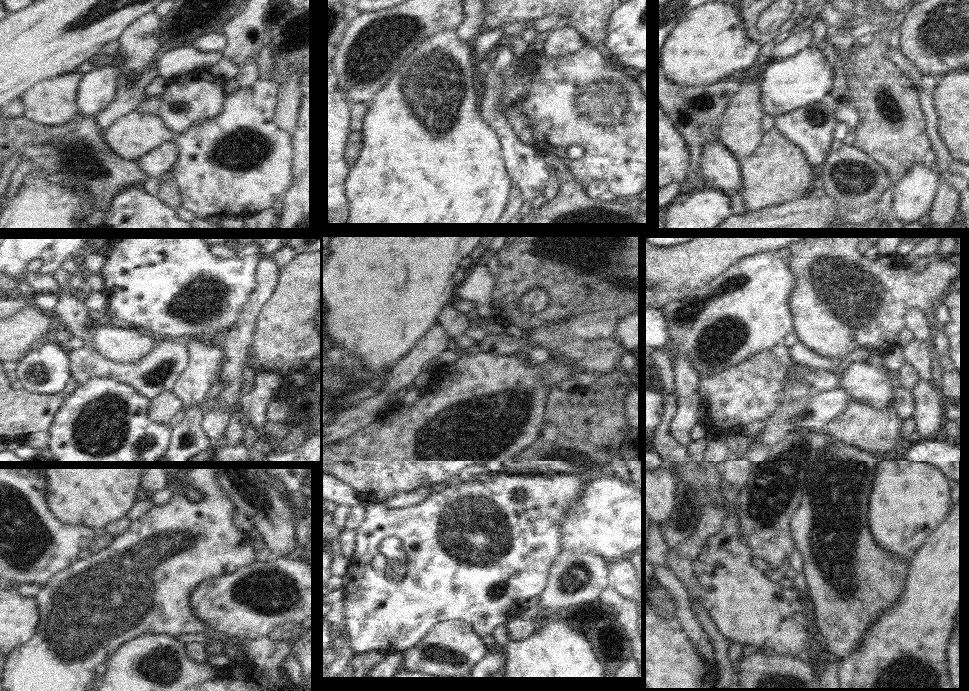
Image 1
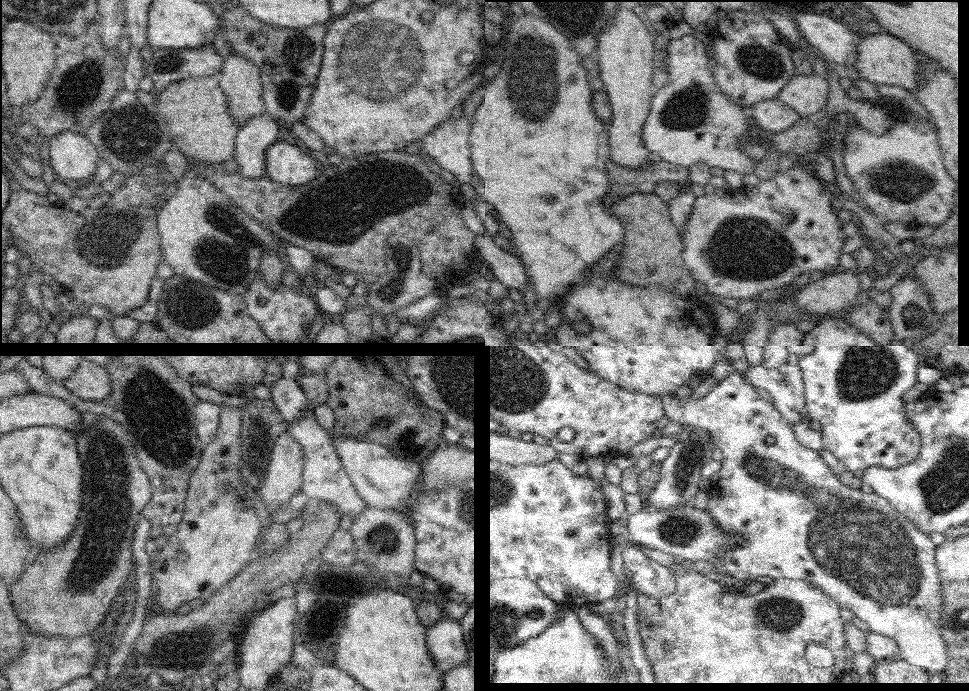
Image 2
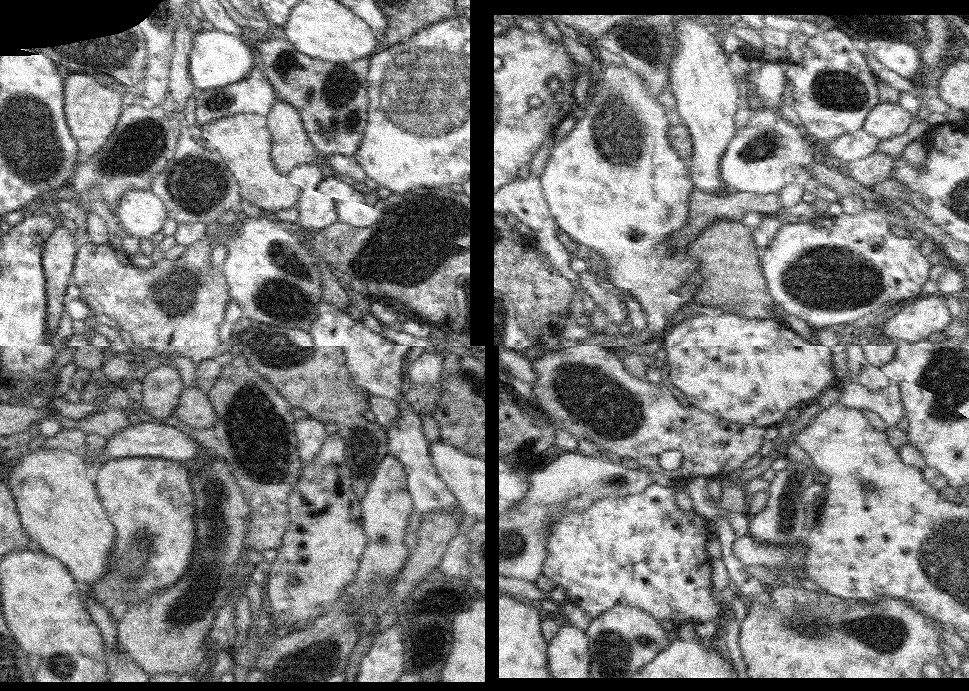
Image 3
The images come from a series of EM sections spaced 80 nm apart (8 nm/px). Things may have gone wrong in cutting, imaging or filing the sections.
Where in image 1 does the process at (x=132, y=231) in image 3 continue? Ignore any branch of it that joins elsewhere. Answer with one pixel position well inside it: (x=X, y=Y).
(x=912, y=196)

